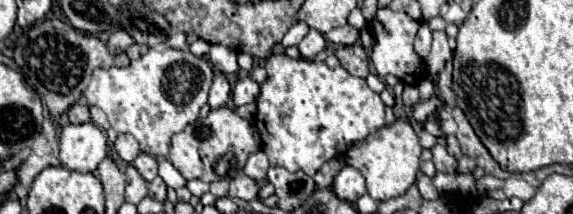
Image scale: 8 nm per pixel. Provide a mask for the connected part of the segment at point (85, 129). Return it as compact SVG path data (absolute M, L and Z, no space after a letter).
M92 122L68 124L60 134L60 160L76 172L94 172L106 158L106 134Z

